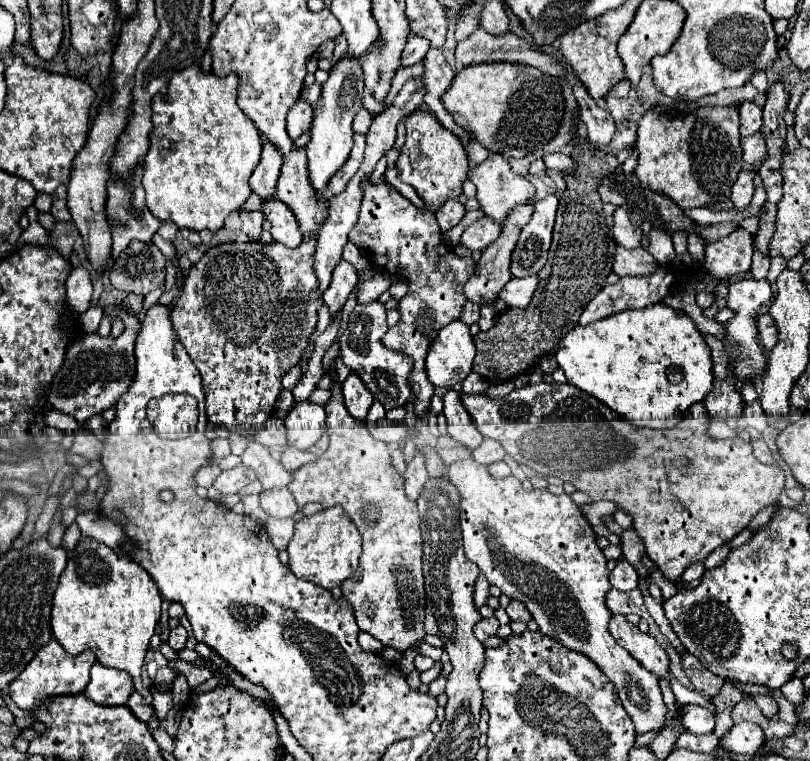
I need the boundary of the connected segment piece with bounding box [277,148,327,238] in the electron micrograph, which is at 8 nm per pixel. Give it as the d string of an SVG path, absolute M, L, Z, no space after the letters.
M293 148L287 152L287 156L283 156L281 176L277 180L277 196L293 210L305 238L317 234L317 226L323 224L327 216L327 204L317 200L315 192L311 190L307 156L303 148Z

